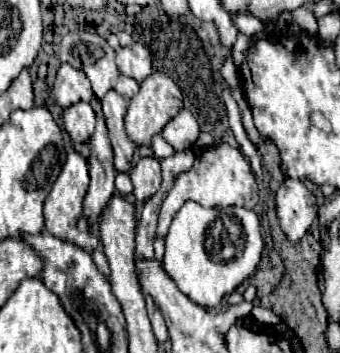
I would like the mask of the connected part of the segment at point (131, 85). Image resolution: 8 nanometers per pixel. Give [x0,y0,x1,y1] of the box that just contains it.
[115,75,139,101]

